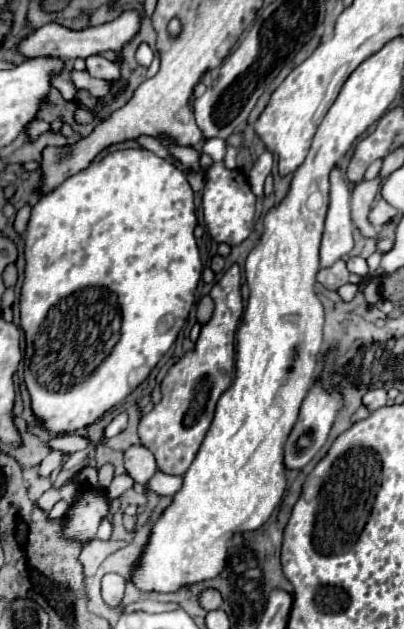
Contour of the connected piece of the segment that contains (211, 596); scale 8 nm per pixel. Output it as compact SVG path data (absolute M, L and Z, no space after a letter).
M206 589L202 595L200 595L200 605L206 609L206 611L216 611L222 607L222 597L216 589Z

